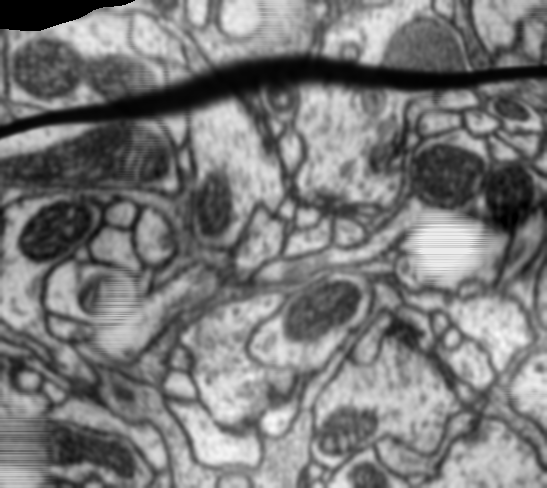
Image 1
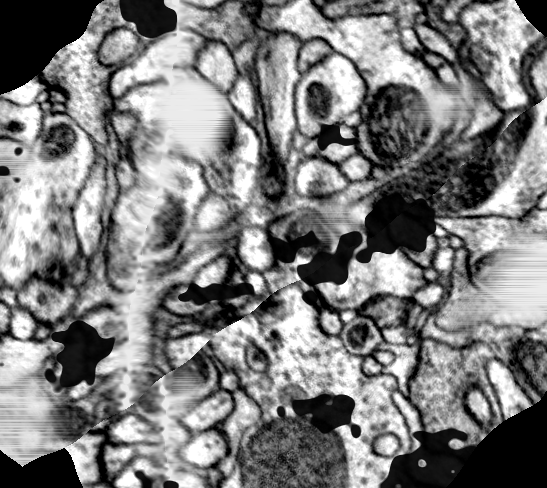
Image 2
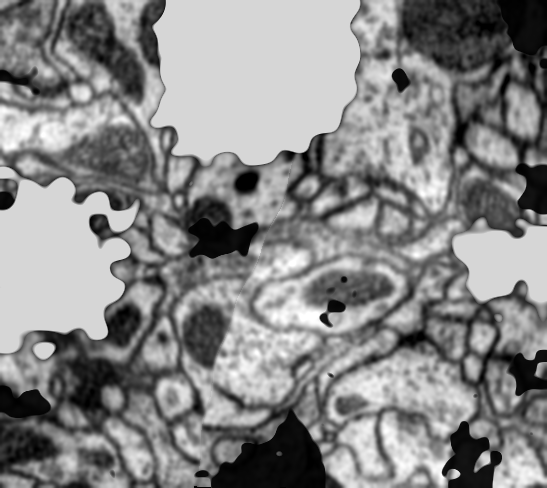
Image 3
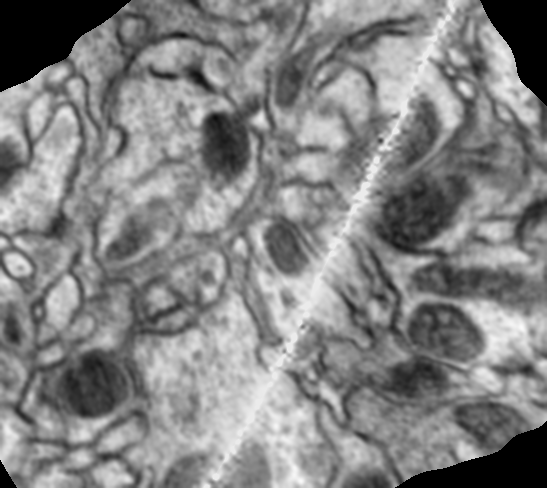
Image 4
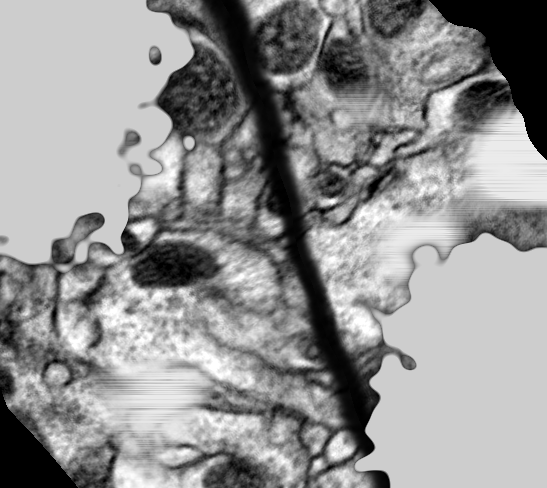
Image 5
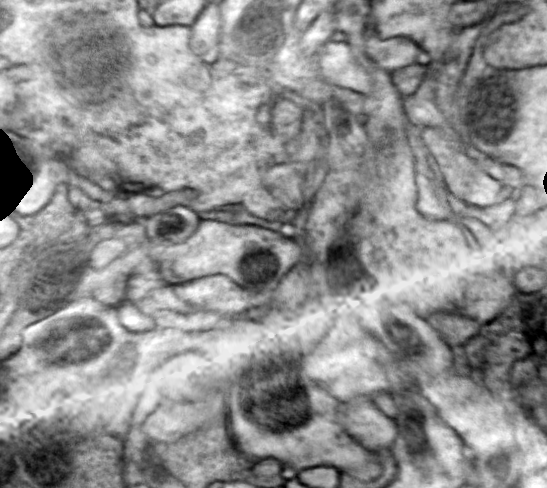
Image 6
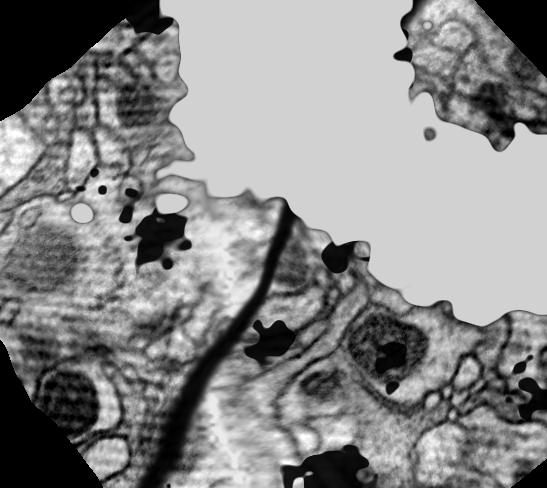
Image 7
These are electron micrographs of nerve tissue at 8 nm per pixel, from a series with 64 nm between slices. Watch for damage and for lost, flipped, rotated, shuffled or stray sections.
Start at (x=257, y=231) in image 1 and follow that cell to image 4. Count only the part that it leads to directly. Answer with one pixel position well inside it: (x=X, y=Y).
(x=240, y=246)

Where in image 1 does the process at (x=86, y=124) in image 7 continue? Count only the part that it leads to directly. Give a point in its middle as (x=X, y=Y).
(x=480, y=122)

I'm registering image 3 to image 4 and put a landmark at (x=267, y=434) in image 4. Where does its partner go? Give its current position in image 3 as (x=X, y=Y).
(x=390, y=24)

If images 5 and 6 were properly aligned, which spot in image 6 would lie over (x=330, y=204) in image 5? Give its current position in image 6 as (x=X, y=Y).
(x=184, y=210)

